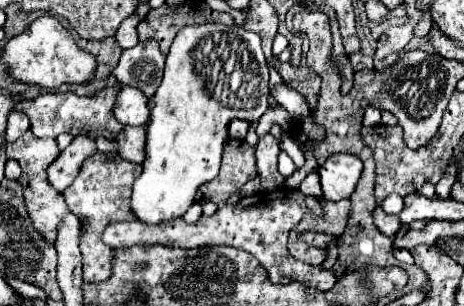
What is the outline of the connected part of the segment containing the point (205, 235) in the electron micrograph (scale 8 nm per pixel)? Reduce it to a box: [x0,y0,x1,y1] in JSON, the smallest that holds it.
[102,188,336,290]

